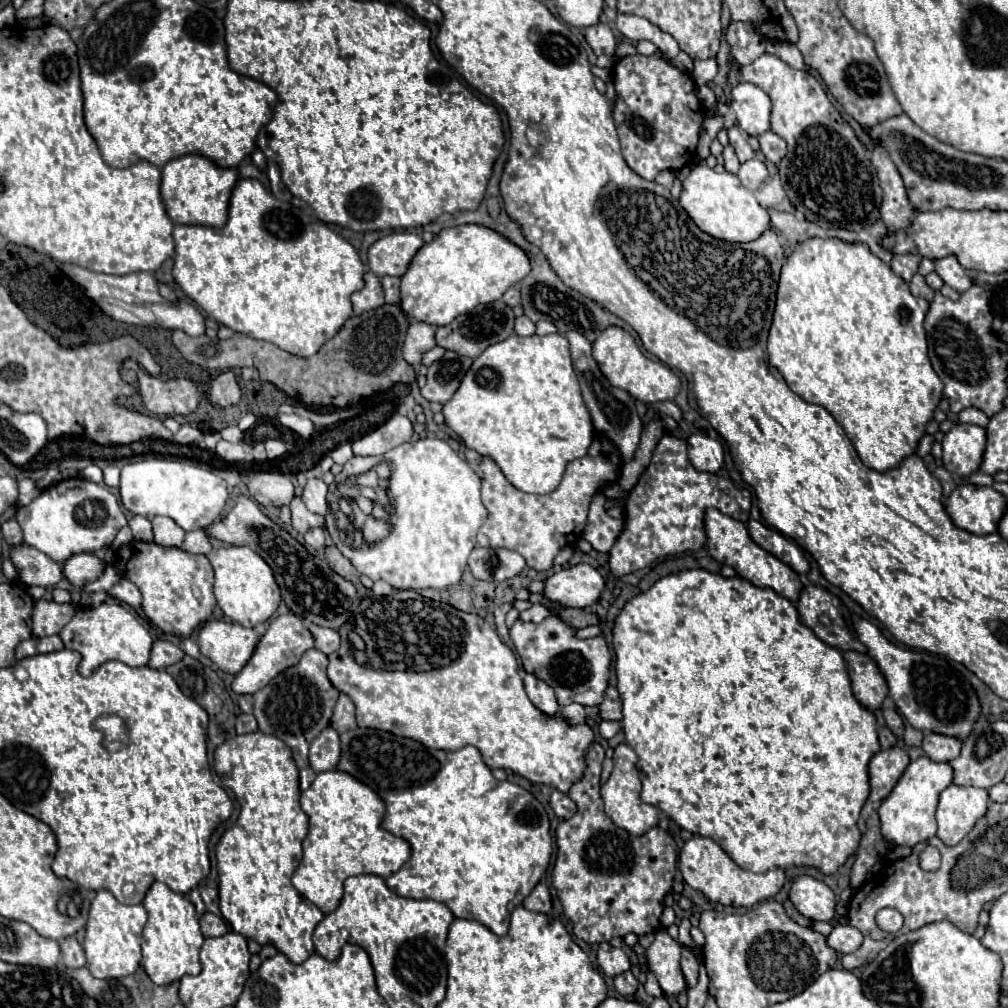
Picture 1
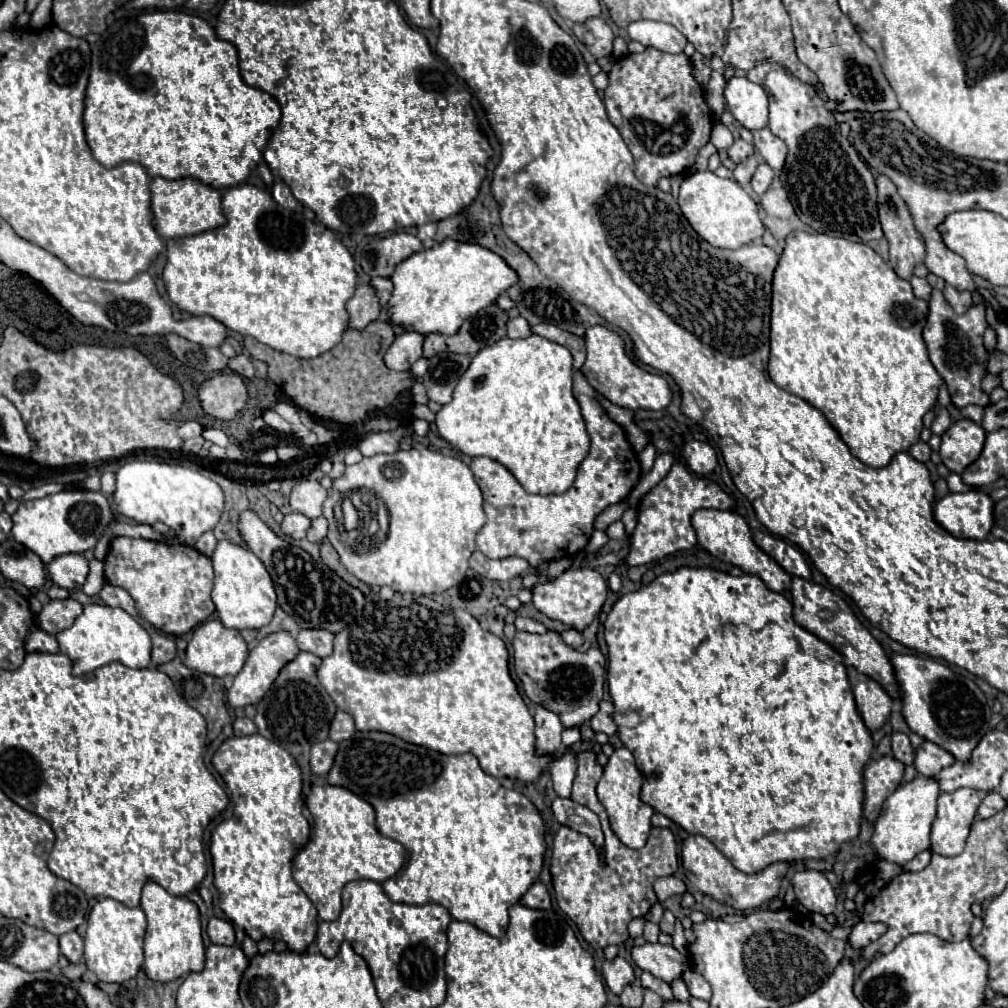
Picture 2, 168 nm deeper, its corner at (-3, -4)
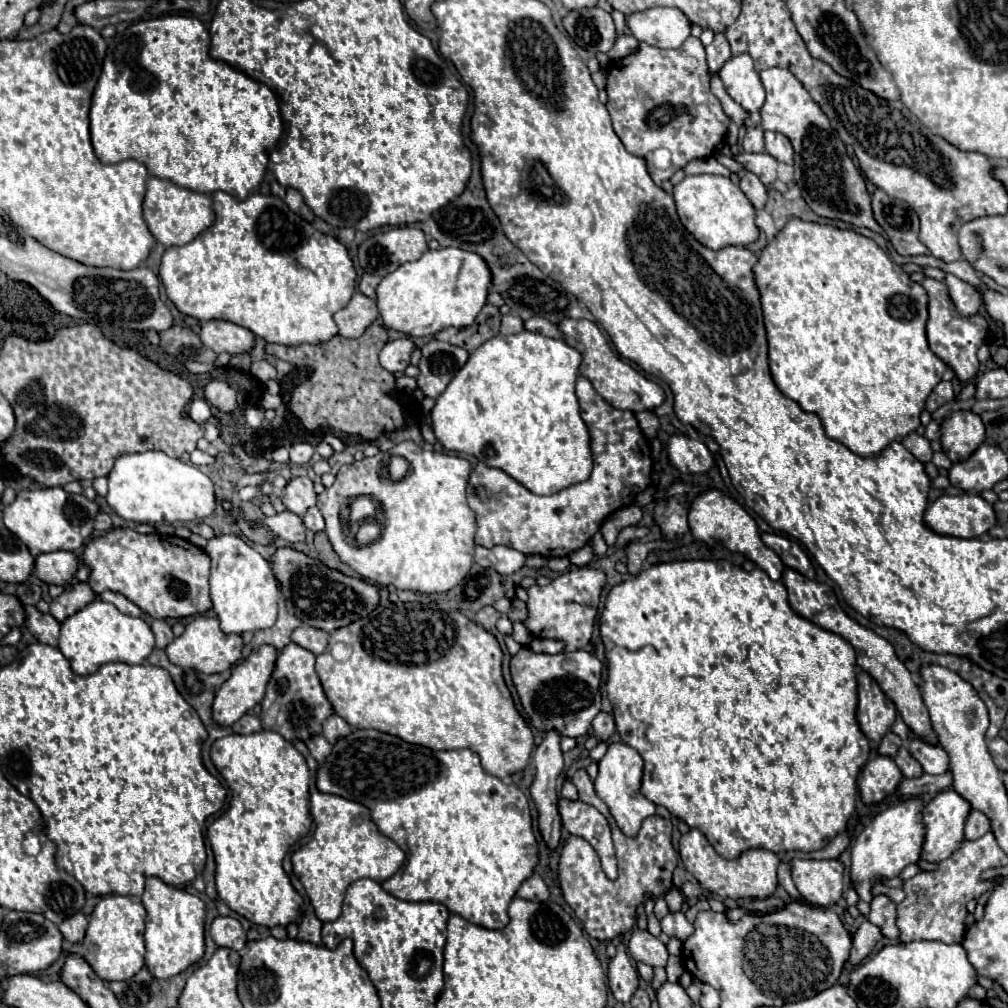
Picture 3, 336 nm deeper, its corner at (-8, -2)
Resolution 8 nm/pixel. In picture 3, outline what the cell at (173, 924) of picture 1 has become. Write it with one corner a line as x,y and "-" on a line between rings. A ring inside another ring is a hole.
150,876
146,880
142,904
146,908
146,966
154,978
172,978
204,956
206,906
198,896

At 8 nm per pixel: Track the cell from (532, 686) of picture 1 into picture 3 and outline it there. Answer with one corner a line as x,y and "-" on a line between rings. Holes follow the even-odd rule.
548,732
542,744
534,752
536,778
530,788
532,800
538,810
538,828
542,840
550,850
560,846
560,816
558,816
558,794
556,794
556,778
564,768
562,750
560,750
560,734

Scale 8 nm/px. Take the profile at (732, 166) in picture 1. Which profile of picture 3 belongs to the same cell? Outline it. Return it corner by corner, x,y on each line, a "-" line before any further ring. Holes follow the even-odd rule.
750,126
742,146
746,152
764,152
764,130
758,126

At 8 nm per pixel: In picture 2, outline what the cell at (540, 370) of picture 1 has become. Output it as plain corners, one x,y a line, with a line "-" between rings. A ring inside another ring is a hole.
531,334
529,338
523,338
523,340
511,340
511,338
503,338
499,340
495,346
487,346
483,348
473,360
471,360
471,366
469,370
461,376
459,384
455,386
455,392
453,392
453,400
445,406
441,406
441,410
437,412
437,420
435,424
439,422
439,434
451,444
455,446
457,450
461,450
463,454
467,456
487,456
487,458
493,458
497,462
501,462
517,480
519,484
525,488
525,492
529,494
563,494
575,480
575,472
577,472
577,466
579,462
587,456
589,452
589,434
585,430
585,420
583,420
583,414
581,414
581,408
579,408
579,402
573,394
573,358
571,358
571,352
557,344
557,342
551,342
551,340
545,340
537,334

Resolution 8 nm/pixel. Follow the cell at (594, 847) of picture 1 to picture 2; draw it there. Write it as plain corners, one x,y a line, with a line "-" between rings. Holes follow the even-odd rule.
587,750
579,752
579,768
573,782
571,799
577,804
593,810
605,832
605,846
599,848
587,838
571,828
559,828
553,838
553,858
551,858
551,876
559,908
577,924
581,936
591,948
605,948
609,944
623,944
627,934
627,924
633,918
643,918
651,906
657,902
653,882
657,878
673,876
679,868
675,836
669,828
653,828
647,844
641,850
627,848
611,830
607,812
597,798
597,782
603,776
603,766
597,762
597,754
-
601,852
605,862
601,864

